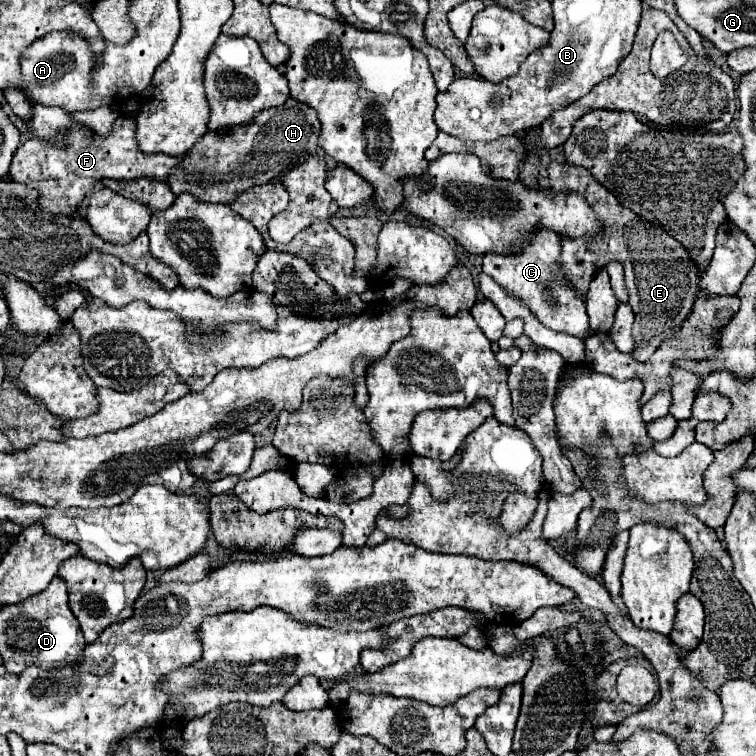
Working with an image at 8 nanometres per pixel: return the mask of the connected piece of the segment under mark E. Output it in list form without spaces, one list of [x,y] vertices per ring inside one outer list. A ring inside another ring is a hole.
[[[550,162],[548,168],[548,176],[550,176],[550,190],[552,192],[576,192],[582,198],[586,198],[586,202],[590,204],[590,208],[596,212],[598,220],[600,220],[600,232],[596,236],[592,236],[590,240],[586,238],[566,238],[560,236],[560,244],[562,244],[562,254],[560,254],[560,268],[566,274],[568,284],[578,292],[578,294],[585,296],[588,292],[588,284],[592,280],[592,276],[596,274],[596,268],[606,266],[610,278],[612,278],[612,290],[616,294],[616,298],[620,302],[626,302],[632,306],[636,320],[634,320],[634,328],[632,328],[632,338],[634,338],[634,360],[648,360],[656,348],[668,338],[672,336],[672,330],[678,330],[680,324],[688,318],[688,314],[692,312],[696,294],[698,294],[698,266],[694,264],[692,256],[688,254],[688,250],[668,232],[656,228],[656,224],[650,224],[648,220],[642,220],[640,216],[636,216],[632,210],[624,208],[618,204],[618,200],[600,184],[596,184],[596,180],[592,180],[592,174],[586,168],[580,166],[570,166],[570,164],[558,164],[558,162]]]

